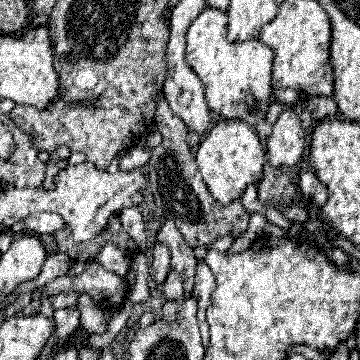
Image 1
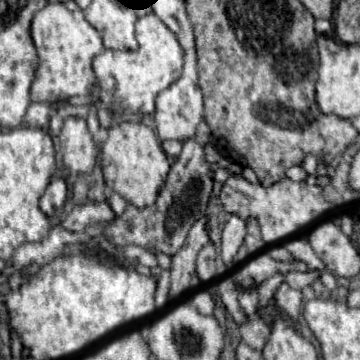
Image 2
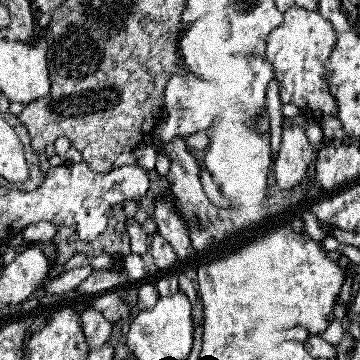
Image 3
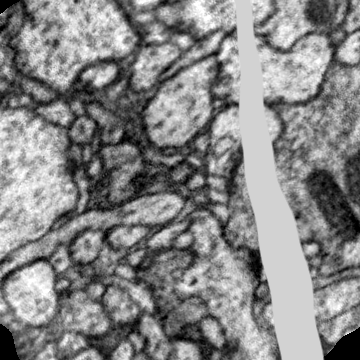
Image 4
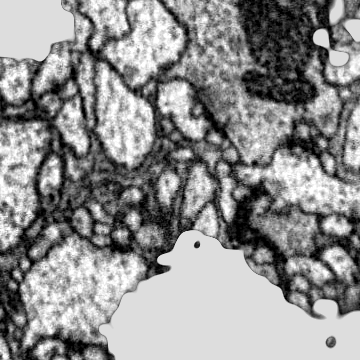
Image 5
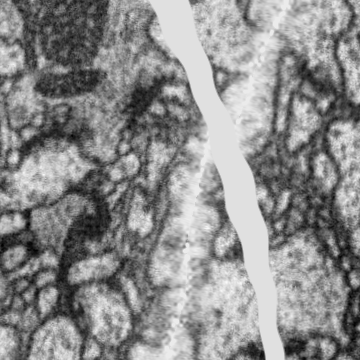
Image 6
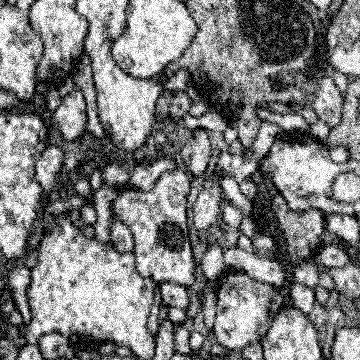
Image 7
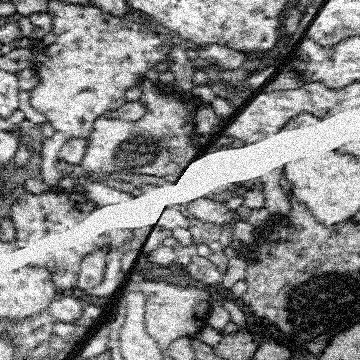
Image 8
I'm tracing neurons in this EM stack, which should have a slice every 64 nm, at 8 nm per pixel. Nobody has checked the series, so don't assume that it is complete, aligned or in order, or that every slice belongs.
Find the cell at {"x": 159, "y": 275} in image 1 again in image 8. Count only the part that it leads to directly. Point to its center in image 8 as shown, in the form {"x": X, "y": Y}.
{"x": 169, "y": 220}

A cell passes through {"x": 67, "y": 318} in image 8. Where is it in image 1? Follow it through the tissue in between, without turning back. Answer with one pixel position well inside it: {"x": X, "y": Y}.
{"x": 66, "y": 321}

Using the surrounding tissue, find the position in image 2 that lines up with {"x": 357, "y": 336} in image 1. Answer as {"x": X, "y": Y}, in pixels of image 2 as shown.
{"x": 9, "y": 352}

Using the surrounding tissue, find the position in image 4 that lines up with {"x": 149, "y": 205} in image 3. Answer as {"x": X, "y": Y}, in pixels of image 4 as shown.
{"x": 167, "y": 222}

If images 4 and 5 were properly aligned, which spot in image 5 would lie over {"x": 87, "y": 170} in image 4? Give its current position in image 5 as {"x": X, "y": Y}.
{"x": 124, "y": 237}

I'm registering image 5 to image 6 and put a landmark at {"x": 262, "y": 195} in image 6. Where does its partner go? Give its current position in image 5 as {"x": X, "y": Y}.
{"x": 110, "y": 194}

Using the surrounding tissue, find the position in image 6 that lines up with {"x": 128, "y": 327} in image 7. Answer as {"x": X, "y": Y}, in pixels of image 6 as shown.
{"x": 225, "y": 333}

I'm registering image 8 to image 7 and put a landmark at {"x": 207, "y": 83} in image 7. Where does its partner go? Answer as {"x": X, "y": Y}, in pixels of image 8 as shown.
{"x": 267, "y": 228}

